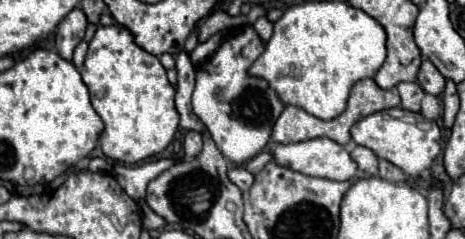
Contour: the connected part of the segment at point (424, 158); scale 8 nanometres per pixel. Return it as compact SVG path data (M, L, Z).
M390 108L376 114L370 114L362 118L354 128L350 130L354 144L370 148L378 158L392 162L404 174L418 176L420 172L428 170L434 162L434 158L440 154L440 128L434 120L422 118L418 112L410 112L404 108Z

